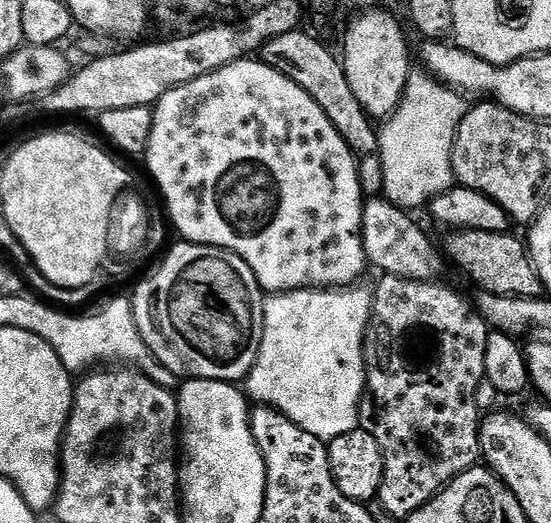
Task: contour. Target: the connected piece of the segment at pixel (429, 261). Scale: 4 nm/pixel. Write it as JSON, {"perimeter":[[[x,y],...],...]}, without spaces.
{"perimeter":[[[376,196],[371,200],[365,201],[364,215],[362,216],[362,240],[364,241],[364,251],[369,263],[377,266],[384,274],[393,274],[399,278],[409,278],[415,282],[430,282],[439,279],[439,274],[446,266],[446,258],[434,243],[428,239],[428,234],[412,219],[413,215],[409,211],[395,206],[393,202],[385,200],[383,197]]]}

